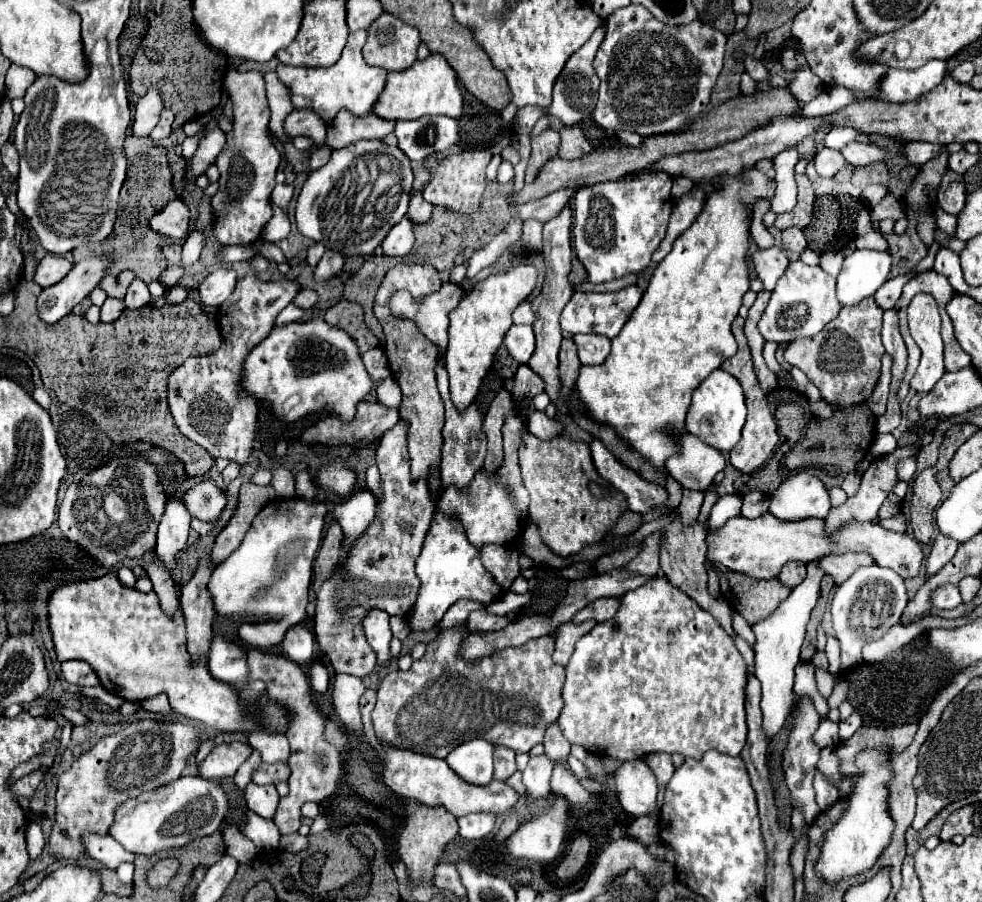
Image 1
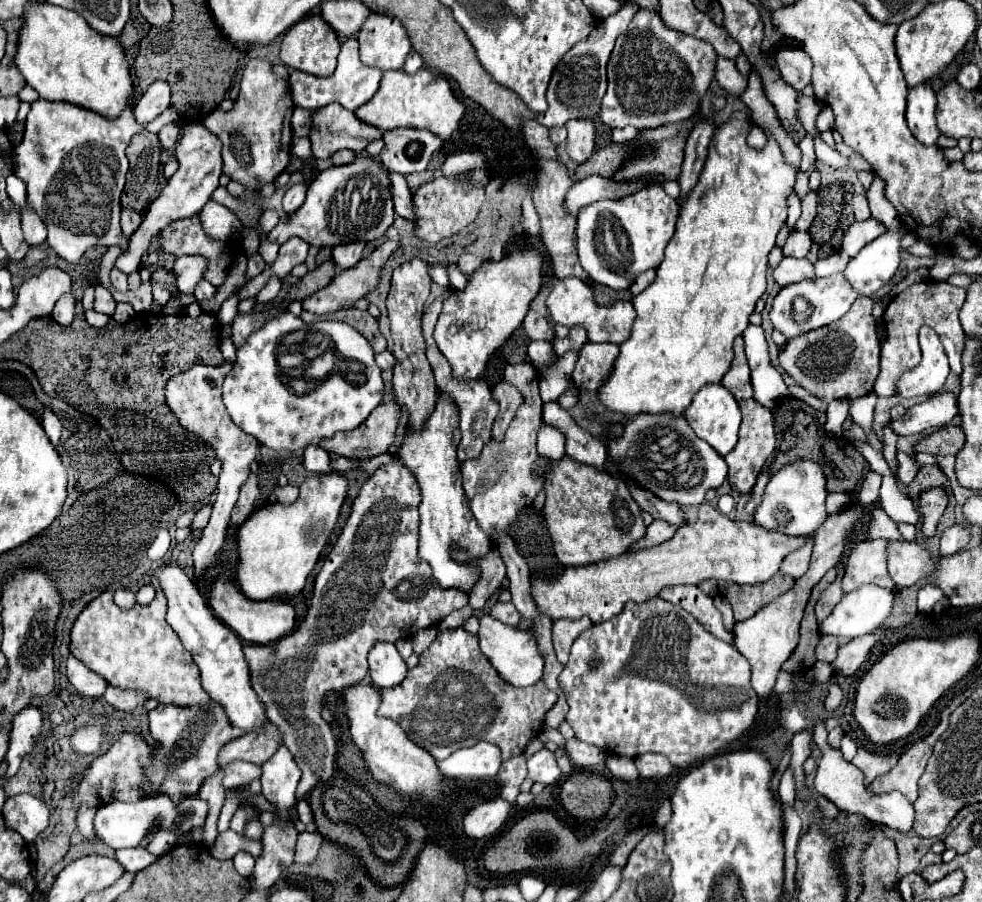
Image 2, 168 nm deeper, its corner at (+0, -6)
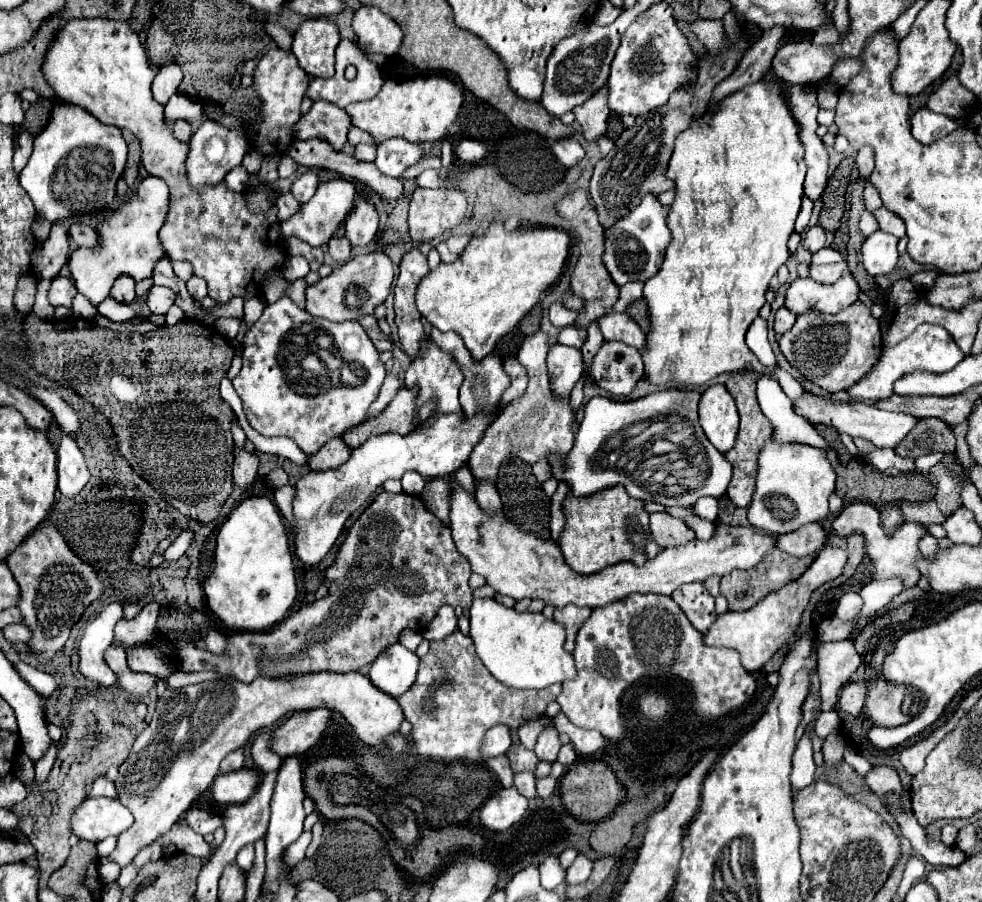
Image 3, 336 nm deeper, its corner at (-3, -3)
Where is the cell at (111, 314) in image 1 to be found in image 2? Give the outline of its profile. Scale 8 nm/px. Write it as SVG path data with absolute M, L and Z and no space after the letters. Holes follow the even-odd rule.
M87 309L87 311L83 311L83 317L85 317L85 321L87 321L89 325L93 325L93 327L105 327L107 321L111 319L111 317L107 317L107 315L97 313L95 309Z

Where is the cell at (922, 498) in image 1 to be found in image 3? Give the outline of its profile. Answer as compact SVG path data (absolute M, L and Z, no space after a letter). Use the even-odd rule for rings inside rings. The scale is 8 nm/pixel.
M922 418L920 424L894 448L902 456L916 459L930 452L954 452L956 436L940 418Z

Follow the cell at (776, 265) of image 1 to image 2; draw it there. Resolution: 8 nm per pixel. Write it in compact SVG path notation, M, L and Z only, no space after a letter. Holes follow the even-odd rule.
M783 257L779 267L773 271L773 277L781 287L789 285L789 283L799 283L799 281L805 281L805 279L817 279L815 267L807 257L805 259Z

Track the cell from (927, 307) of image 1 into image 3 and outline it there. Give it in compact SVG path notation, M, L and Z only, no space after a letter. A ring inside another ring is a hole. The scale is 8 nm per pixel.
M922 324L920 328L916 328L916 332L908 340L896 344L896 348L884 348L880 360L876 362L876 368L872 372L868 372L866 380L862 380L860 384L854 384L848 390L848 394L852 396L852 400L884 400L894 394L896 380L900 380L912 372L918 372L918 370L932 372L932 374L944 374L944 372L952 370L962 358L964 358L964 354L960 352L960 348L956 348L956 342L942 326Z

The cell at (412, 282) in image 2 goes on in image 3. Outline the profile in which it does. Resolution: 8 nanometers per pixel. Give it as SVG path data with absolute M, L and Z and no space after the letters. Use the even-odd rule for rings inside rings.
M418 248L406 252L400 262L400 274L394 286L394 310L398 336L410 360L420 356L422 342L424 338L428 338L420 322L422 314L416 306L416 290L426 274L428 274L426 254L420 252Z

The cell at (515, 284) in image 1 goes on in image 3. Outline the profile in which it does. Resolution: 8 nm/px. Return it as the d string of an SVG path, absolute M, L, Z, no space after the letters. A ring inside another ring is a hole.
M494 222L486 236L472 238L454 264L440 264L416 292L416 304L440 332L456 332L474 360L486 358L496 342L534 308L540 294L558 280L568 260L570 236L560 228L504 230Z

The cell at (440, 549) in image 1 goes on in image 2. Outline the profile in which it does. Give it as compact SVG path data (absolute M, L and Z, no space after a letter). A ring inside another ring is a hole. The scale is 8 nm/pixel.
M439 391L435 411L425 421L425 431L405 431L405 437L397 447L397 455L403 461L403 465L409 469L409 473L415 475L423 495L419 505L419 513L423 519L423 539L419 539L421 559L425 559L431 565L433 577L443 589L457 587L469 593L479 577L477 573L479 567L471 563L455 563L449 557L451 543L473 553L475 557L481 557L491 551L491 541L485 535L485 531L477 527L473 513L469 511L469 499L465 499L461 483L461 463L457 459L459 439L461 431L457 419L457 405L453 403L453 399L449 399L449 395Z

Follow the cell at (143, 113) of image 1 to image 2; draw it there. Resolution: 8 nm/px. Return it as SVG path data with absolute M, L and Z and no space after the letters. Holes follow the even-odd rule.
M165 81L151 83L149 89L143 93L143 97L135 105L135 119L137 123L145 125L151 123L159 113L163 113L169 107L169 85Z

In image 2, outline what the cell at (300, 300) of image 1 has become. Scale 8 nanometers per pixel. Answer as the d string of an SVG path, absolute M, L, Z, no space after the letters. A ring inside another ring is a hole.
M387 239L383 241L377 249L373 249L367 257L363 257L355 267L351 269L345 269L341 275L337 275L327 287L323 287L321 291L315 291L313 295L307 295L303 299L303 309L309 311L309 313L315 313L315 315L329 315L333 311L339 311L339 309L349 309L353 307L351 303L355 303L357 299L369 295L377 285L379 285L379 275L381 275L381 269L385 265L385 261L389 259L389 255L399 247L399 241L395 239Z

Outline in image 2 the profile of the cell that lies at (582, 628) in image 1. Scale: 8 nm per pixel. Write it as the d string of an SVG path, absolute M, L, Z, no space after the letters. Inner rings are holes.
M583 615L577 621L569 621L569 619L557 619L557 621L553 621L553 629L551 629L553 631L553 647L555 647L559 663L563 663L563 665L567 663L571 643L577 639L579 633L583 633L591 625L593 623L591 623L591 619L587 615Z

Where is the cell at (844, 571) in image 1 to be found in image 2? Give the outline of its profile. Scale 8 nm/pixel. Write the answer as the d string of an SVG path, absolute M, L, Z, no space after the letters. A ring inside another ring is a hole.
M887 539L854 541L849 551L845 575L843 575L843 591L855 591L861 585L879 585L897 593L897 585L889 577L887 571Z

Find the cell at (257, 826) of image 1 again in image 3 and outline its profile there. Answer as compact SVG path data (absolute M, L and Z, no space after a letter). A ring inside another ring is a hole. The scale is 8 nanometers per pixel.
M270 732L256 736L254 744L252 744L252 758L256 764L256 770L266 774L266 772L274 772L280 766L280 756L272 754L272 750L268 748L268 740L270 740Z

